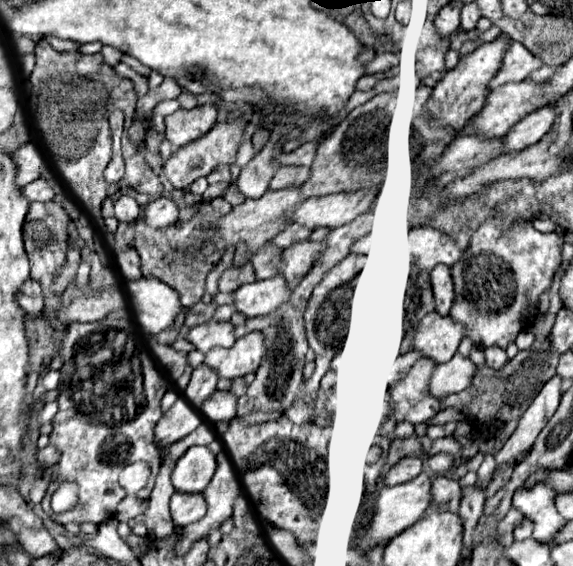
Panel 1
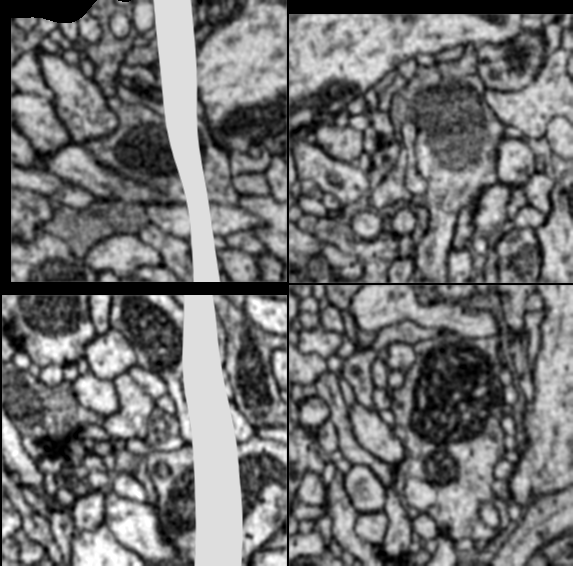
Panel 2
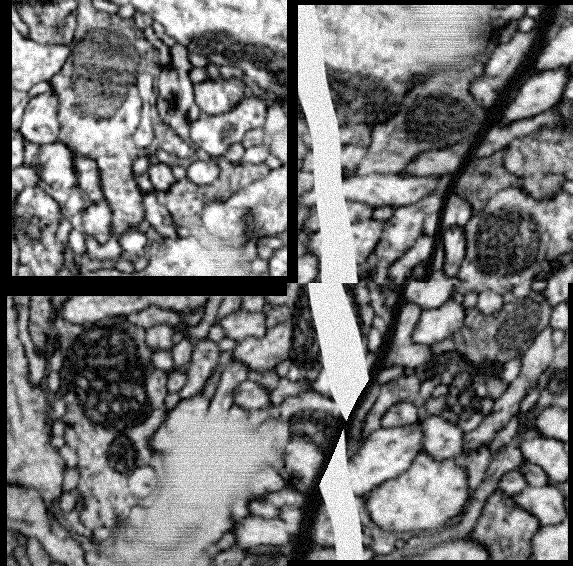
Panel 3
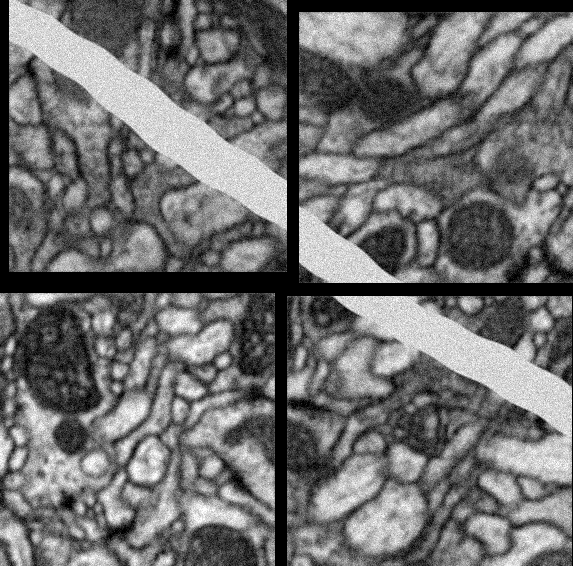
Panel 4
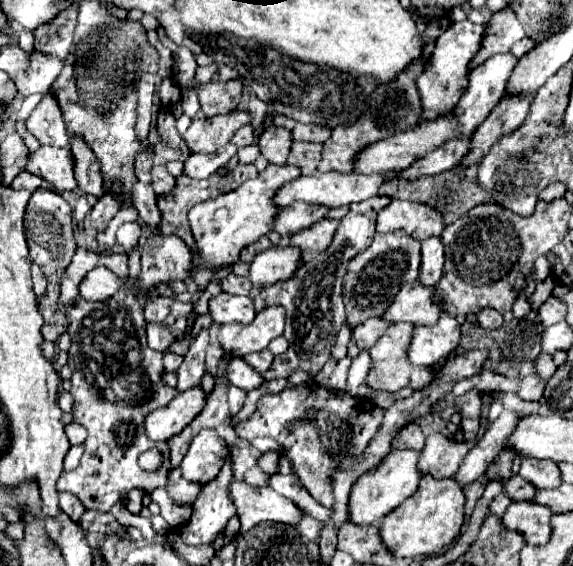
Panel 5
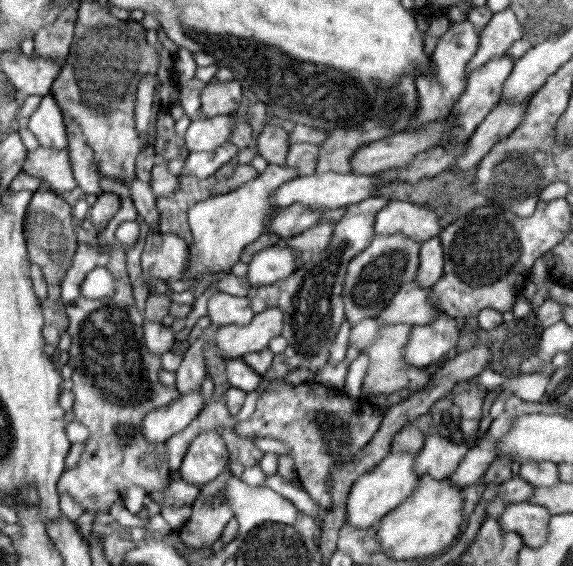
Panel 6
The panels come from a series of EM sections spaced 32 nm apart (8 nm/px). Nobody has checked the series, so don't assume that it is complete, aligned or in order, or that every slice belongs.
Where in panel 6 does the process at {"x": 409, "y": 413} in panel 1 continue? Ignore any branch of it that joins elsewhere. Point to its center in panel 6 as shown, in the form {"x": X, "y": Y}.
{"x": 385, "y": 374}

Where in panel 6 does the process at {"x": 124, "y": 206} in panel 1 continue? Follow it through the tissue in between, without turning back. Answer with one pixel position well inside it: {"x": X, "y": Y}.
{"x": 164, "y": 183}

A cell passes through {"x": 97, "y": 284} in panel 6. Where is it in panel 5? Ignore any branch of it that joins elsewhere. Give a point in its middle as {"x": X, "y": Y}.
{"x": 99, "y": 285}

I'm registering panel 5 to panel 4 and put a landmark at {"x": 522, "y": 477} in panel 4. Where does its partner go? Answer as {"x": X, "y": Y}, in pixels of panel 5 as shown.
{"x": 565, "y": 461}

